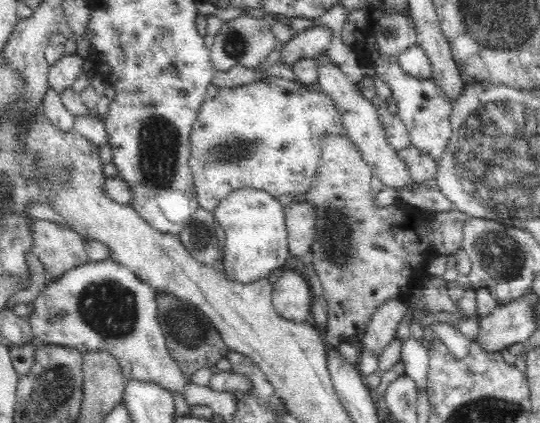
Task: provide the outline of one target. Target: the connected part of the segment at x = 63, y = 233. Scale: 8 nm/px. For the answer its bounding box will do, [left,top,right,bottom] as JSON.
[36,220,90,280]

